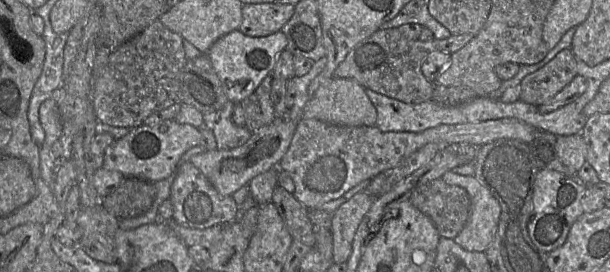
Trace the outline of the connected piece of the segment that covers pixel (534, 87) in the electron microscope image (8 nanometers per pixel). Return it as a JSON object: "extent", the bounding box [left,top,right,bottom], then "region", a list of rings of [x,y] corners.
{"extent":[519,48,576,106],"region":[[[570,48],[563,49],[543,67],[522,79],[519,99],[540,106],[549,102],[576,76],[576,57]]]}

